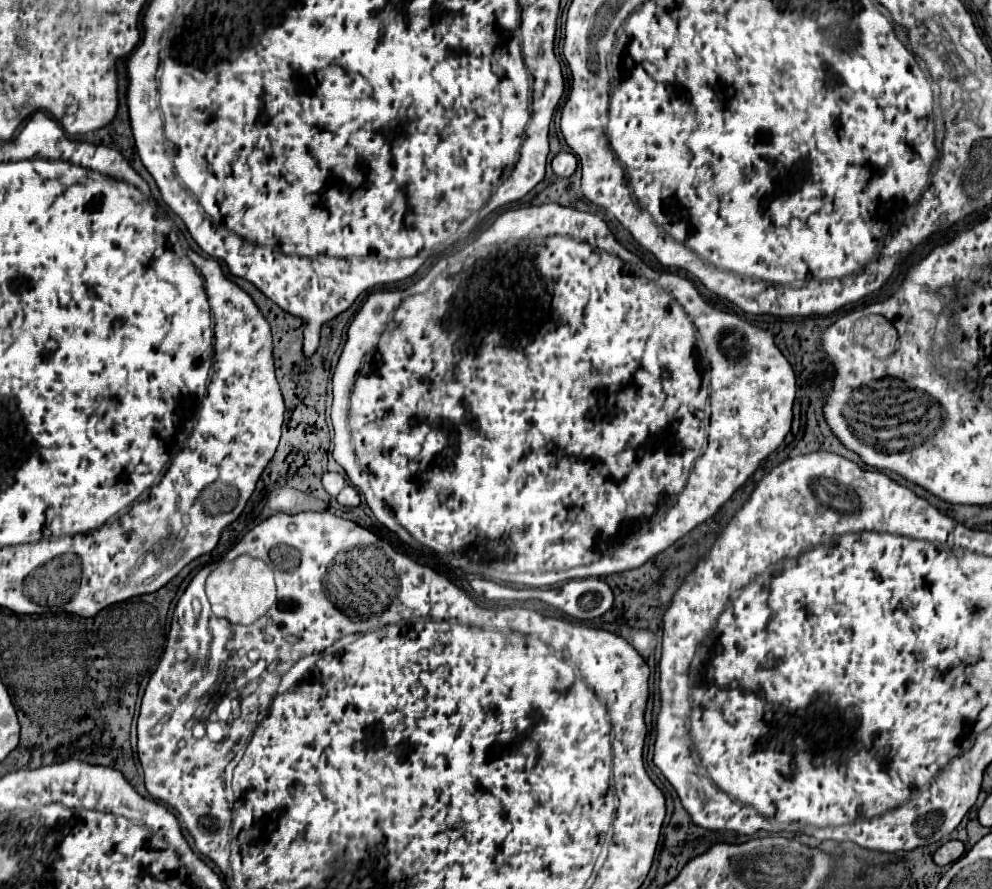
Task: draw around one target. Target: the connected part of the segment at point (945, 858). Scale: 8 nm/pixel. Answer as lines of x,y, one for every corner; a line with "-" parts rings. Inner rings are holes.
948,841
944,843
936,853
934,853
934,863
936,865
950,865
956,859
960,859
964,855
964,843
962,841

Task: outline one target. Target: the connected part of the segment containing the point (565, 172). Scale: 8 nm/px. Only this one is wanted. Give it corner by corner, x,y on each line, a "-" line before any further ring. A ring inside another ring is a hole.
562,151
558,153
554,159
552,159
552,171
558,175
558,177
570,177
574,171
576,171
576,157
568,151

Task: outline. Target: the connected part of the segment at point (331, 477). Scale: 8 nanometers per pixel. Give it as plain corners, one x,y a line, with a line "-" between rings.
324,473
322,485
324,485
324,489
326,489
328,495
338,497
338,493
346,487
346,479
340,473

